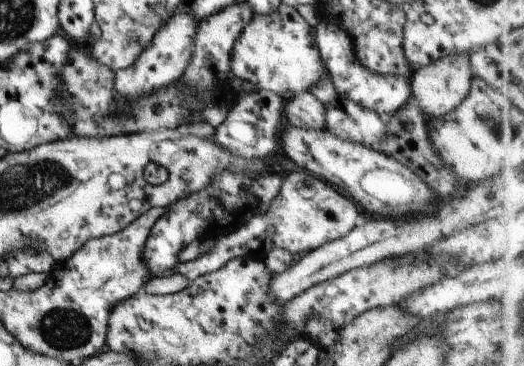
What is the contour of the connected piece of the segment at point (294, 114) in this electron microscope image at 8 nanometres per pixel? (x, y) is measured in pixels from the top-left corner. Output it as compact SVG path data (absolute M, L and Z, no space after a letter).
M310 91L284 97L284 117L286 122L306 129L325 129L326 111Z

